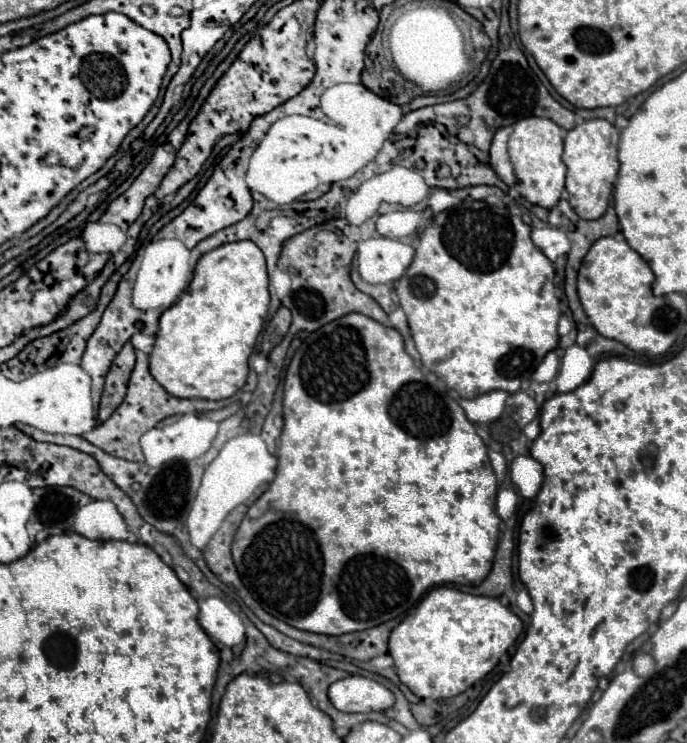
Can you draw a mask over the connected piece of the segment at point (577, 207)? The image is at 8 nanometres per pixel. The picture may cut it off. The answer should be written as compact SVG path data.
M603 118L585 120L583 124L577 124L573 130L569 130L569 134L565 136L565 152L563 152L563 162L567 164L565 190L569 192L569 204L583 220L601 218L605 214L605 208L609 206L611 190L619 170L617 140L619 140L619 130Z

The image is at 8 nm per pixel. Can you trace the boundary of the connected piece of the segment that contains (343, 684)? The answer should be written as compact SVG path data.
M365 676L337 680L329 686L329 698L341 712L383 712L395 704L389 688Z

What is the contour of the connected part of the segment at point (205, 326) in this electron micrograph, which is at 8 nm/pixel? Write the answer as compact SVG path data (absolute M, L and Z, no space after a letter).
M251 240L223 244L203 254L195 266L193 280L181 300L173 304L159 320L151 360L153 378L177 398L205 398L223 400L243 388L247 380L247 360L255 348L257 336L263 330L263 316L267 316L269 294L267 294L267 266L265 256Z

